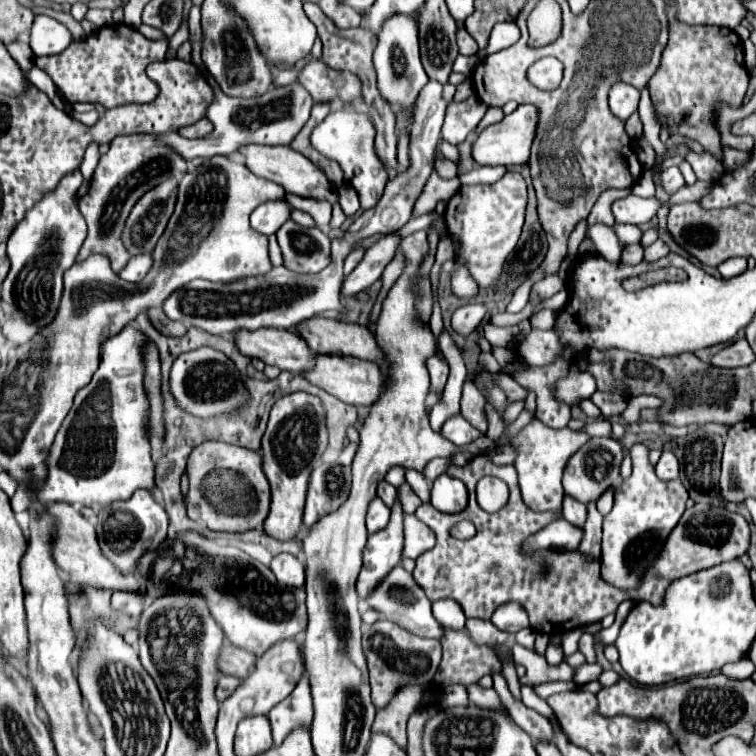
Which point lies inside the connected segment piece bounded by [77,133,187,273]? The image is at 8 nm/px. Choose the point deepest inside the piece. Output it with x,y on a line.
134,164

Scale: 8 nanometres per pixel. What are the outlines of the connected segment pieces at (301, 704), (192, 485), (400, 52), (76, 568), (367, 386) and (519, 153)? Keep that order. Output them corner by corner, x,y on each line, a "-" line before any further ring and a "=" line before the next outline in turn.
303,675
295,691
287,699
283,699
283,703
277,703
269,711
275,745
281,745
293,729
309,727
311,719
313,719
313,705
309,693
309,677
=
207,441
193,449
193,453
189,455
187,471
189,519
205,523
211,531
223,533
243,533
263,525
269,513
271,489
261,469
261,457
255,451
221,441
=
415,13
391,15
391,19
387,19
387,23
383,23
383,27
379,31
379,45
373,53
373,63
375,63
381,95
395,109
405,107
413,113
413,103
417,99
417,93
429,81
427,73
421,67
421,59
419,59
419,31
417,31
417,23
415,23
=
51,503
47,507
51,515
55,515
55,547
53,547
53,559
59,571
71,581
79,585
95,585
95,587
107,587
107,589
125,589
125,591
139,591
139,583
135,581
133,575
121,575
117,573
115,565
101,553
99,543
97,543
97,533
95,527
79,513
73,509
69,503
=
319,355
315,359
315,371
309,371
303,375
309,383
315,383
317,387
323,387
327,393
335,395
337,399
351,403
351,405
373,405
379,399
381,387
383,387
383,369
379,369
377,363
343,357
343,355
=
519,105
511,115
505,115
499,123
485,127
473,141
471,155
477,165
521,165
529,161
529,149
535,137
537,109
533,105

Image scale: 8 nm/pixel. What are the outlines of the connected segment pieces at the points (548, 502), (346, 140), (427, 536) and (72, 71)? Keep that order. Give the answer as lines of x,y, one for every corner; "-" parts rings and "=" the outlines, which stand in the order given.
529,423
523,427
513,439
511,445
517,449
517,459
515,459
515,469
519,475
519,489
523,495
523,501
527,507
533,511
561,511
561,501
563,501
563,469
567,459
583,445
589,441
587,433
571,431
571,429
551,429
543,423
=
343,107
341,111
329,113
311,133
311,145
327,159
337,161
343,169
345,181
357,191
361,209
375,207
383,187
387,185
387,167
383,167
383,161
379,159
375,151
375,127
371,119
355,109
=
405,515
405,549
402,557
416,560
421,553
435,547
435,533
425,527
415,515
=
117,23
93,31
83,41
73,41
63,53
49,57
35,57
39,65
63,93
69,103
87,101
101,103
105,109
123,103
149,103
157,97
159,87
145,73
153,61
163,61
167,53
167,41
149,41
139,35
137,29

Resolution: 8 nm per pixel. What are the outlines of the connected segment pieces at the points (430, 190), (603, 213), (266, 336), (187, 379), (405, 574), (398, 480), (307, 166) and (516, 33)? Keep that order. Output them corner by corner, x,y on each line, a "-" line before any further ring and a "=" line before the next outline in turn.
431,173
423,193
419,195
419,199
415,201
415,207
413,207
413,217
419,217
431,209
435,209
437,201
441,199
451,199
451,195
455,195
455,191
459,189
459,181
457,179
441,179
437,177
437,173
=
631,187
627,189
611,189
611,191
603,191
603,195
597,199
597,203
593,205
589,217
587,217
587,223
593,225
593,223
605,223
605,225
611,225
611,203
615,199
621,199
621,197
627,197
631,193
=
261,327
259,331
235,331
235,347
247,355
257,357
265,365
275,365
281,371
303,373
313,367
313,351
303,337
293,331
=
201,347
175,359
171,369
171,393
177,399
177,405
195,417
229,413
235,411
239,405
245,405
249,399
249,393
245,391
233,361
211,347
=
401,565
395,567
391,573
387,573
387,579
383,579
383,583
379,583
379,587
375,587
375,593
371,593
365,601
381,617
397,623
399,627
407,629
413,635
421,635
421,637
429,637
429,639
441,639
441,635
443,635
443,627
437,623
437,619
431,613
431,601
427,599
427,595
423,595
423,589
415,583
413,575
409,571
405,571
=
391,467
389,471
387,471
387,483
391,483
393,487
399,487
399,485
403,485
405,483
405,479
403,479
403,475
405,475
405,467
=
243,147
241,155
245,157
247,169
251,169
255,175
263,179
279,183
289,193
295,193
301,197
313,197
313,199
327,199
331,203
339,199
337,189
331,185
327,175
319,167
315,167
307,157
299,155
291,147
=
514,21
497,23
493,27
493,31
491,31
491,39
489,39
487,53
495,53
499,49
511,47
513,43
519,40
520,36
520,29

